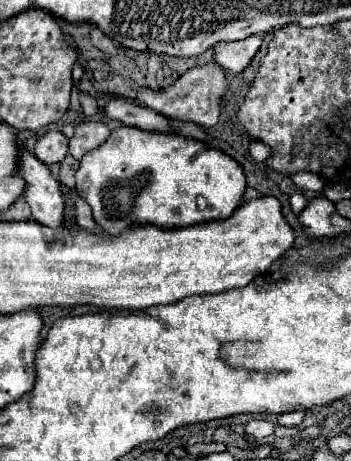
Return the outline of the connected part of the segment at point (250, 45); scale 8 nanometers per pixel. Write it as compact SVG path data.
M253 35L253 37L241 39L241 41L217 43L213 47L215 49L215 63L221 69L237 75L249 65L249 61L259 51L259 47L261 47L261 35Z

